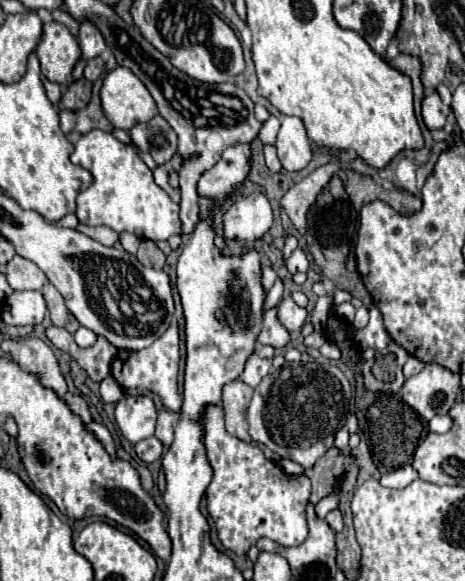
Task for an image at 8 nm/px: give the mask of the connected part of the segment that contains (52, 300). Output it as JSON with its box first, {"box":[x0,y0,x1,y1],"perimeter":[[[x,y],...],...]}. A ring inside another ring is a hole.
{"box":[43,283,79,331],"perimeter":[[[47,283],[43,287],[43,297],[47,301],[47,309],[49,309],[49,315],[51,315],[51,321],[55,327],[63,327],[63,329],[69,329],[69,331],[75,331],[79,327],[77,319],[71,315],[71,311],[67,309],[61,293],[51,285]]]}

